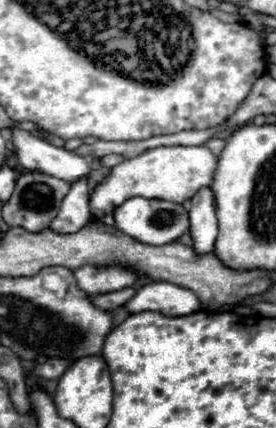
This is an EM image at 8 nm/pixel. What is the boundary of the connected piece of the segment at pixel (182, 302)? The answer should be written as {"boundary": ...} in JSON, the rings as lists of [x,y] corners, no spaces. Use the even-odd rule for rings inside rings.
{"boundary":[[[151,282],[137,290],[137,294],[125,304],[125,310],[129,314],[151,310],[163,316],[187,316],[203,310],[203,304],[189,288],[169,282]]]}

